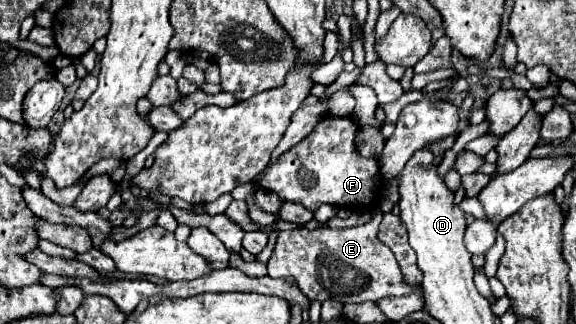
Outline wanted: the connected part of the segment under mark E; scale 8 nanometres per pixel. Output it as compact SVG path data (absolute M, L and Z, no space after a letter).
M377 213L371 217L369 223L359 225L359 227L347 227L347 229L315 229L309 231L305 227L301 229L293 229L293 231L281 231L277 235L275 247L273 247L273 255L267 263L269 267L269 277L293 277L295 283L301 287L303 295L309 295L309 299L317 299L317 301L325 301L325 299L335 299L345 303L363 303L363 301L377 301L381 297L397 297L397 295L407 295L411 291L415 291L417 287L403 283L401 279L401 269L397 265L397 259L393 255L393 251L381 243L377 239L377 229L379 223L383 219L383 213Z

